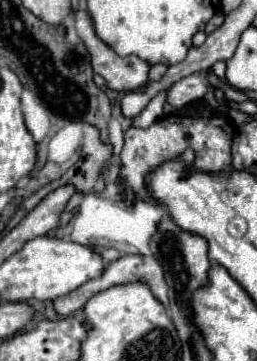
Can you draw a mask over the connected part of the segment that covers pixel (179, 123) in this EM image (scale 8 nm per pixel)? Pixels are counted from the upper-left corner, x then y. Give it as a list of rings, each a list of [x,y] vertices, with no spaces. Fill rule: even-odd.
[[[170,115],[160,121],[156,121],[150,129],[136,129],[130,127],[124,133],[124,147],[120,151],[120,185],[122,185],[122,197],[130,203],[142,199],[148,205],[158,205],[158,201],[148,191],[146,175],[150,175],[156,167],[160,167],[164,161],[172,161],[180,157],[186,149],[194,151],[194,173],[226,173],[230,169],[230,143],[232,135],[228,131],[234,131],[234,125],[230,129],[230,121],[226,117],[210,117],[210,119],[192,119],[192,117],[178,117]]]

